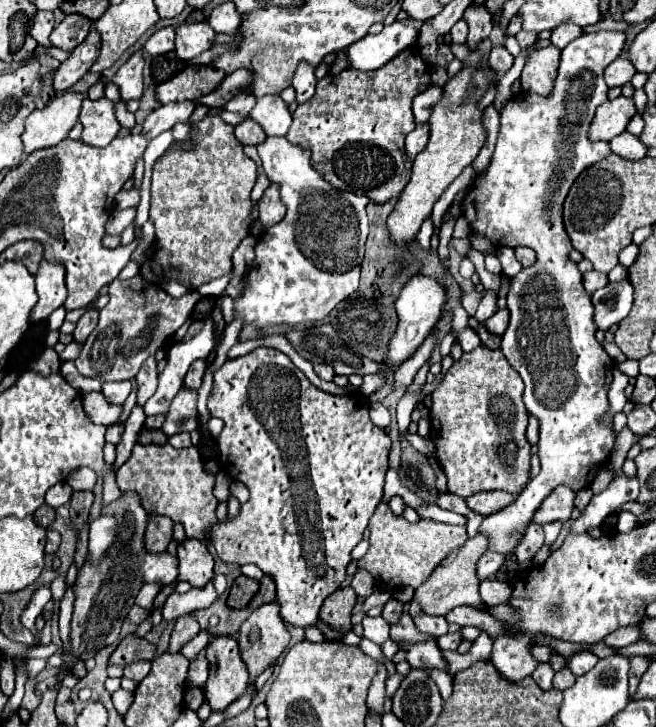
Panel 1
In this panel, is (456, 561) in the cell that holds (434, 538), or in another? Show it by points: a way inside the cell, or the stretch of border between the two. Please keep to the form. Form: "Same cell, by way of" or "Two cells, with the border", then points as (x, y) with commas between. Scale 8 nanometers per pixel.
Two cells, with the border (415, 590), (454, 549), (460, 548), (469, 538)

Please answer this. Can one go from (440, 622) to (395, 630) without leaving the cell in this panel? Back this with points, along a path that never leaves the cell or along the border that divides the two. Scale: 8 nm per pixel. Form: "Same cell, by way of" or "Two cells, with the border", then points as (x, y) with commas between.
Two cells, with the border (413, 618), (413, 620), (416, 622), (416, 627), (420, 631), (423, 631), (428, 635), (433, 635), (434, 637), (438, 638)

